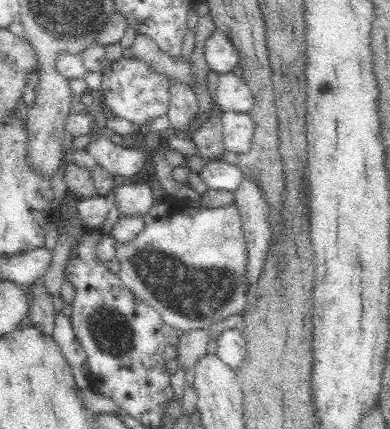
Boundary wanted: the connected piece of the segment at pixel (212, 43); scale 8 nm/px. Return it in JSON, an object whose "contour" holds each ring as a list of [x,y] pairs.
{"contour":[[[215,29],[203,45],[203,55],[209,64],[209,69],[215,73],[226,74],[233,71],[238,65],[237,51],[233,49],[233,44],[221,30]]]}

